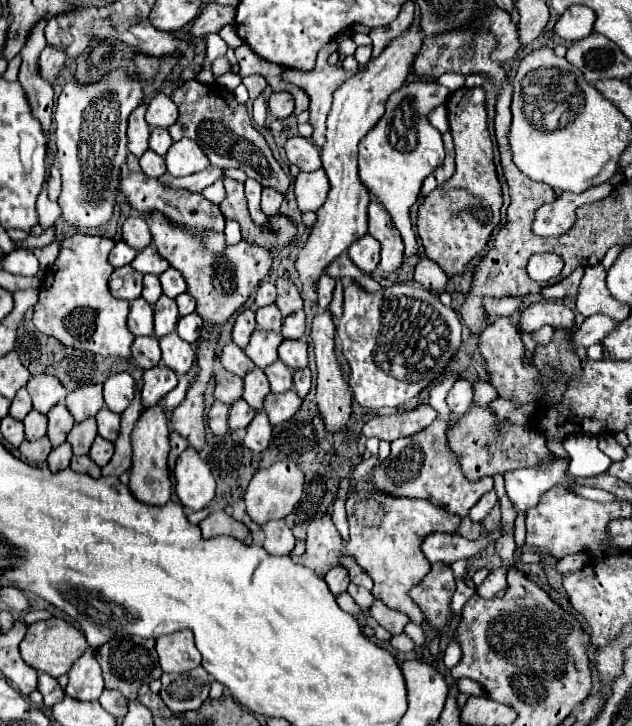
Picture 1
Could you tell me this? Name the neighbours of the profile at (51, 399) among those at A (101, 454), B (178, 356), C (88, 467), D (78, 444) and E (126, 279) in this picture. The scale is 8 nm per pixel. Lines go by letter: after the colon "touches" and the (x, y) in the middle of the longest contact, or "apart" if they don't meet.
A: apart
B: apart
C: apart
D: apart
E: apart

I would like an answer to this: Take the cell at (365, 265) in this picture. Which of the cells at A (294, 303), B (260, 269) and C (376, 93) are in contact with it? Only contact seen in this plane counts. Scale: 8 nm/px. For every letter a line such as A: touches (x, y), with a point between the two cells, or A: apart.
A: apart
B: apart
C: touches (356, 240)

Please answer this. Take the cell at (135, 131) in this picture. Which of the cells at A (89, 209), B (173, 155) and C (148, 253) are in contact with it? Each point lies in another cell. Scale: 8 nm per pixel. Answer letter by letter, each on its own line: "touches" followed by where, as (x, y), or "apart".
A: touches (127, 126)
B: apart
C: apart

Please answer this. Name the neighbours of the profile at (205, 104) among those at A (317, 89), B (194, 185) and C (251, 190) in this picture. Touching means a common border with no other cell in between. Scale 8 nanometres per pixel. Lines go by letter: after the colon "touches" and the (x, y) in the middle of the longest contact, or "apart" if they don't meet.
A: apart
B: touches (216, 166)
C: touches (257, 180)

